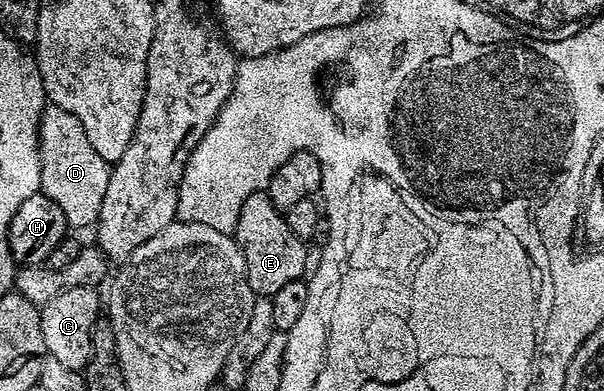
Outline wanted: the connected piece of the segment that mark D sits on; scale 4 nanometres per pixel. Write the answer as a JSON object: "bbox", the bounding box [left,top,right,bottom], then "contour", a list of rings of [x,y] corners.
{"bbox":[38,103,110,228],"contour":[[[49,103],[43,106],[42,115],[38,120],[38,142],[38,151],[41,157],[41,192],[45,193],[46,197],[52,199],[64,211],[66,222],[71,228],[93,226],[98,219],[104,191],[107,190],[110,178],[109,164],[93,150],[92,143],[88,142],[88,137],[84,134],[78,117]]]}

